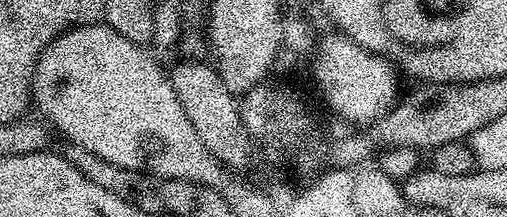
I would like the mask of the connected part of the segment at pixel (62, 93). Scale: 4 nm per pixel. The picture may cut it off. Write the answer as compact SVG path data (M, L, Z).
M89 23L87 25L78 25L69 27L49 43L44 48L44 52L40 54L40 58L36 61L36 70L32 73L32 87L30 90L31 100L34 105L40 108L39 116L53 130L56 129L65 138L65 142L77 145L78 147L86 147L86 151L94 151L94 155L99 155L102 159L107 159L109 163L118 163L118 167L130 167L137 171L148 171L144 169L157 169L161 178L177 177L178 179L186 179L195 182L196 177L200 177L204 173L204 164L210 161L210 154L204 148L204 144L198 139L198 135L194 131L194 127L190 123L190 119L186 119L186 111L182 111L182 103L178 103L178 95L172 86L171 76L163 69L154 58L148 54L147 48L130 43L130 39L122 39L122 35L118 35L118 31L111 29L109 25L103 23Z

